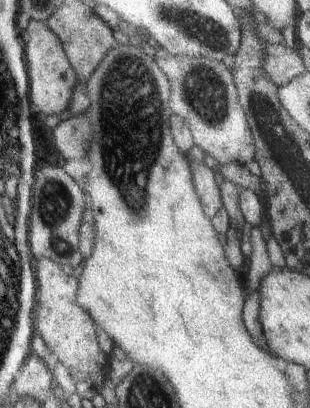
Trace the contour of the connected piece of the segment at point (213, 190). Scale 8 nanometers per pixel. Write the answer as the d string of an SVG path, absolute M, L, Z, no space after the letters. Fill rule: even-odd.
M190 161L192 172L194 173L194 182L198 189L199 197L202 198L202 204L206 214L211 218L217 215L217 211L224 207L221 185L216 180L215 171L210 169L202 162Z

